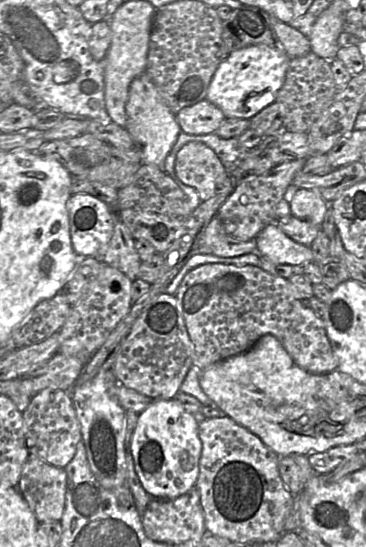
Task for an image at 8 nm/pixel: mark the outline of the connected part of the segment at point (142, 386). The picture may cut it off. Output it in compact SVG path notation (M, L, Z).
M160 294L135 321L124 340L113 365L118 383L152 400L176 397L193 365L194 345L191 341L176 295Z

